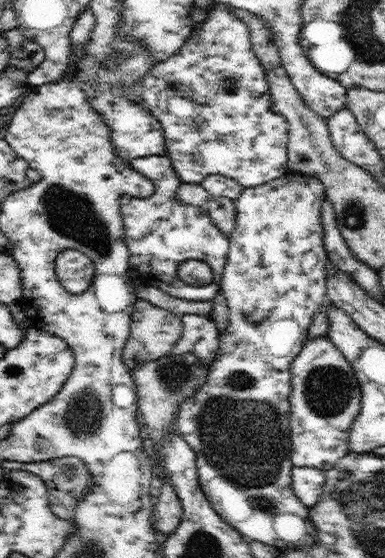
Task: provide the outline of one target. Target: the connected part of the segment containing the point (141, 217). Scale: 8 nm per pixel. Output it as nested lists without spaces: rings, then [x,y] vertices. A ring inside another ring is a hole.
[[[167,155],[137,157],[132,159],[130,164],[131,167],[141,173],[141,175],[149,178],[154,185],[154,192],[149,197],[134,199],[123,197],[120,200],[121,213],[125,226],[124,236],[130,254],[130,267],[138,270],[142,284],[158,287],[173,297],[187,299],[187,301],[212,300],[220,291],[221,278],[228,259],[230,246],[229,238],[227,238],[227,235],[225,235],[225,233],[211,221],[209,212],[205,207],[197,205],[181,205],[181,203],[175,199],[175,192],[177,192],[177,188],[179,188],[179,185],[181,185],[183,181],[177,177],[177,173],[175,173],[175,169],[173,169],[173,165],[171,165],[171,159],[169,159]],[[189,259],[195,259],[210,265],[210,268],[212,269],[212,280],[209,284],[204,286],[194,286],[185,283],[185,281],[181,281],[181,278],[178,275],[178,265]]]

